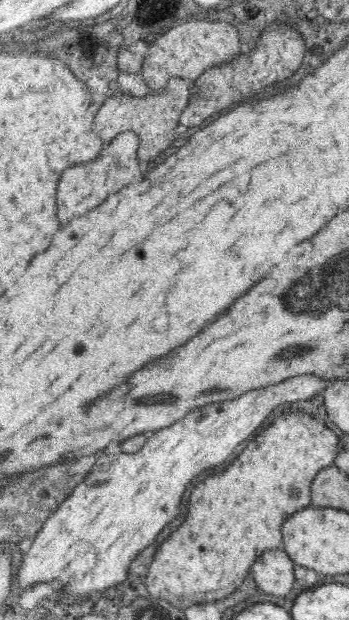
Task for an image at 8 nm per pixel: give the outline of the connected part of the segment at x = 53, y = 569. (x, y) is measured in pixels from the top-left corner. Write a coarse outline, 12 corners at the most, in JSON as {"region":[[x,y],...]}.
{"region":[[287,377],[197,407],[135,453],[101,455],[17,575],[73,604],[125,580],[187,484],[276,406]]}

